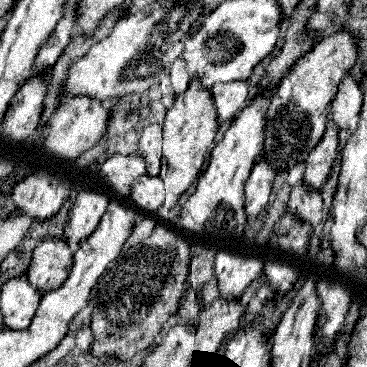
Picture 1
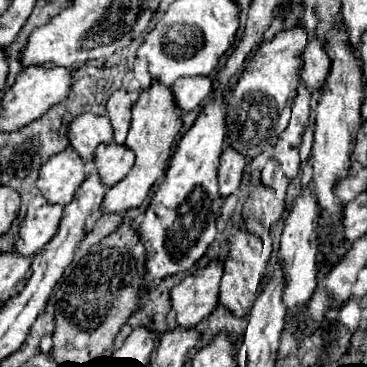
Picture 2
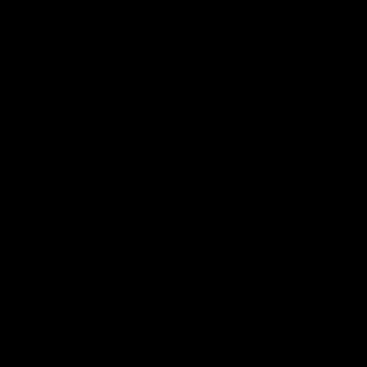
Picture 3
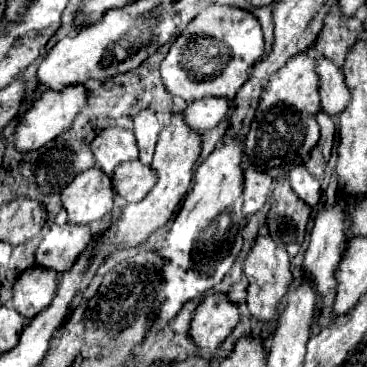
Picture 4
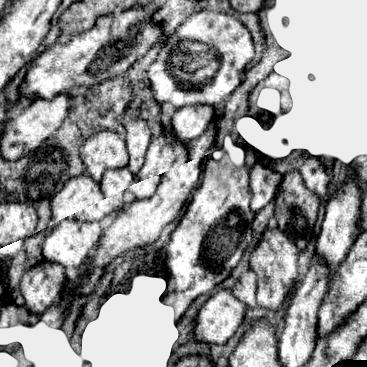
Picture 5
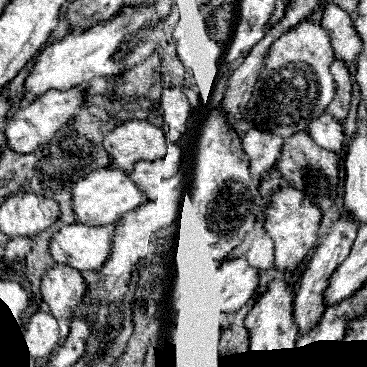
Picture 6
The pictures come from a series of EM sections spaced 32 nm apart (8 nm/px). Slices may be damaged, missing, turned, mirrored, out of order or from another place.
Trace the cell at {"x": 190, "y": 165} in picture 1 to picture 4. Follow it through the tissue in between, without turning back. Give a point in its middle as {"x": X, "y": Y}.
{"x": 176, "y": 154}

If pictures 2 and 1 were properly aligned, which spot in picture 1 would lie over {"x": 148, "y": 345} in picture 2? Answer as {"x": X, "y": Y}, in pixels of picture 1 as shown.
{"x": 184, "y": 348}

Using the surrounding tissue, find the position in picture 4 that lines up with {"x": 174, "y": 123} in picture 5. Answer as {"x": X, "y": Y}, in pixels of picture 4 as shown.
{"x": 184, "y": 117}

